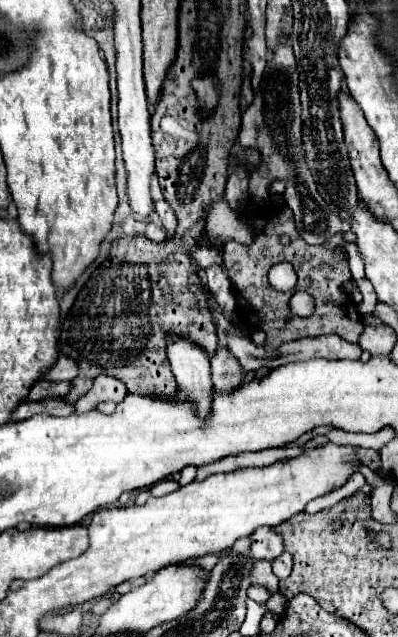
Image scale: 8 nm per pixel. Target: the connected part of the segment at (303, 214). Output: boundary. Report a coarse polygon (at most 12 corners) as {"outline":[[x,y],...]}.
{"outline":[[280,38],[238,142],[260,152],[250,196],[274,180],[308,244],[350,230],[304,160],[298,68]]}

